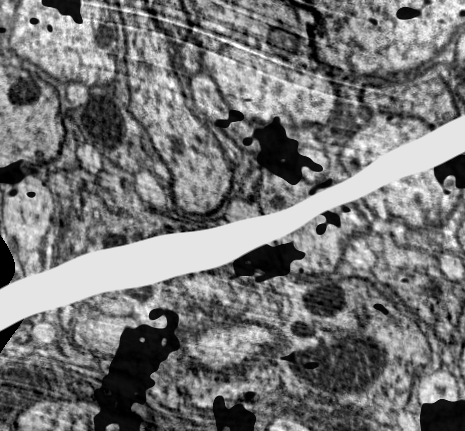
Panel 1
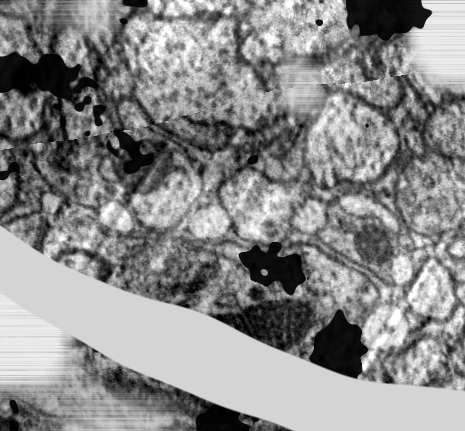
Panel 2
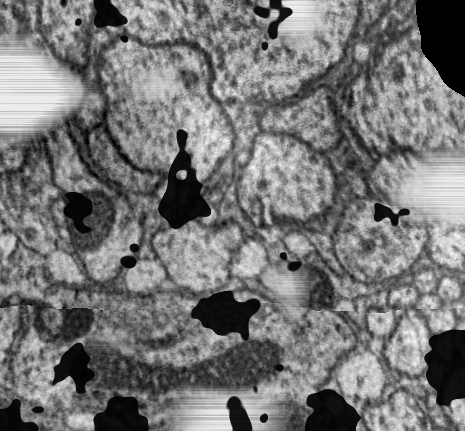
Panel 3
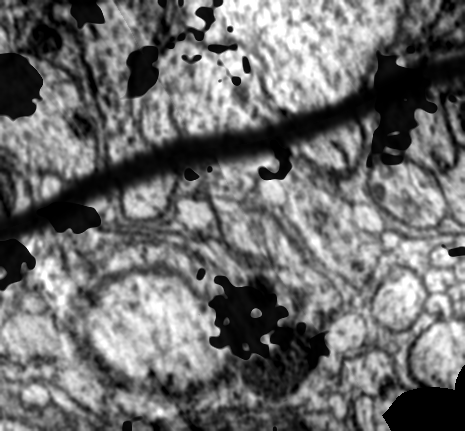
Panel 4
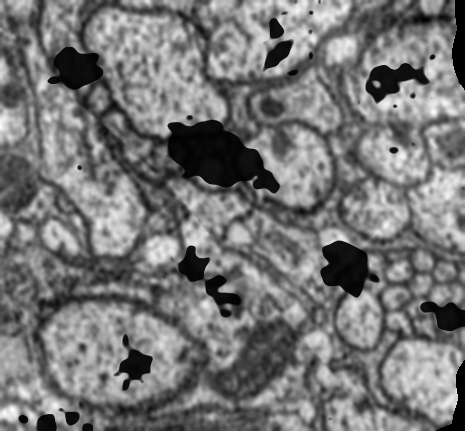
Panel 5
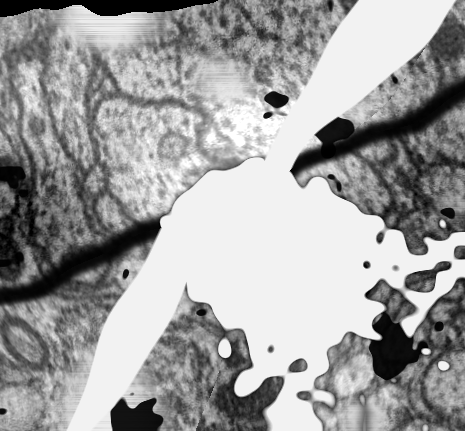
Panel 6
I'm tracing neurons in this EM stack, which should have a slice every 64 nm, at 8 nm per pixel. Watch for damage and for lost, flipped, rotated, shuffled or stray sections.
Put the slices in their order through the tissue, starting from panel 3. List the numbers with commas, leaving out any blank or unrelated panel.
3, 2, 6, 1, 4, 5

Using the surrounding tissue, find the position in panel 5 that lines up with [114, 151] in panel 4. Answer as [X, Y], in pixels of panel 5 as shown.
[48, 114]

